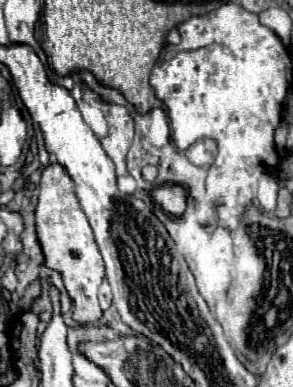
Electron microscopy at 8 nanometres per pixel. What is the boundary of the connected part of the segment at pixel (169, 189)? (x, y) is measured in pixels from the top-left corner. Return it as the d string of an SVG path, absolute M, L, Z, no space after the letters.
M161 186L153 190L153 200L165 212L173 216L181 216L185 212L185 188L183 186Z

